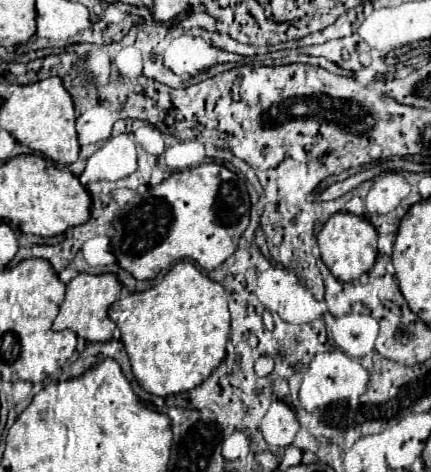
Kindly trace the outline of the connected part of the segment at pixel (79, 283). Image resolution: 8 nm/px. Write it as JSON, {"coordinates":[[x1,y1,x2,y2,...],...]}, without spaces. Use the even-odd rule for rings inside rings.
{"coordinates":[[79,273,73,281,65,285,65,299,59,305,59,313,53,321,53,331,63,331,69,329,77,333,77,337,87,339,87,343,101,343,109,341,113,335,115,325,107,319,107,309,121,297,121,287,115,281,113,275,103,273,103,275,89,275,89,273]]}

